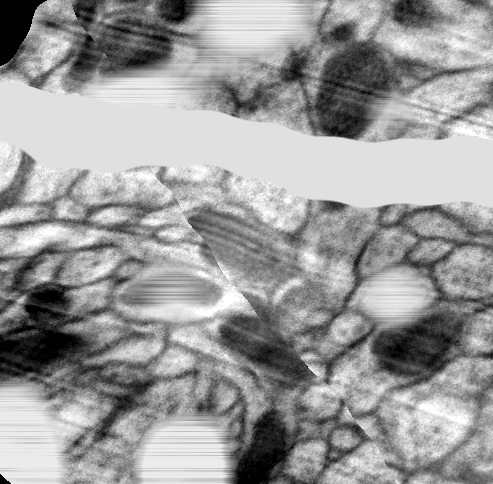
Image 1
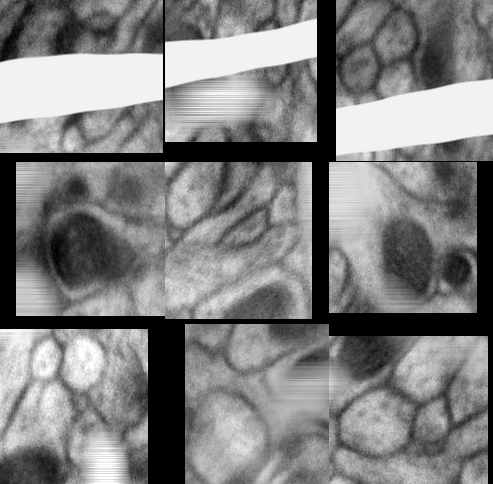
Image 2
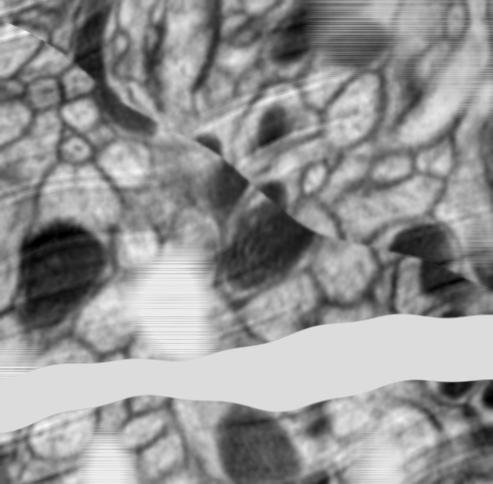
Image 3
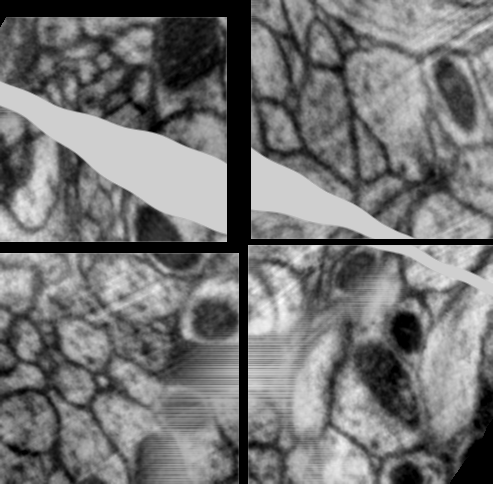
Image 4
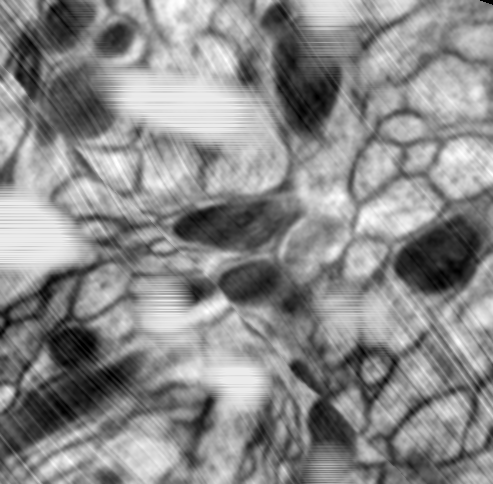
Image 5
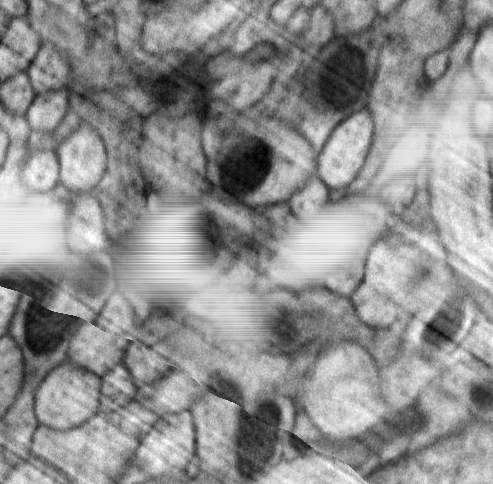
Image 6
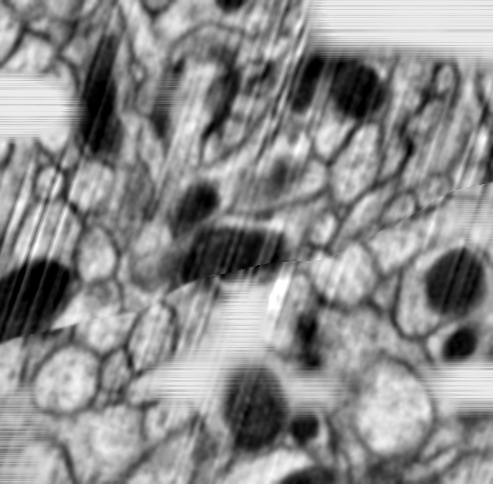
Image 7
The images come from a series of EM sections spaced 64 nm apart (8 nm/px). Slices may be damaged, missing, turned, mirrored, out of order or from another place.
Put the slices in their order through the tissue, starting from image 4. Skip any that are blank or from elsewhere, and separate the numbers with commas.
4, 6, 2, 7, 3, 5, 1

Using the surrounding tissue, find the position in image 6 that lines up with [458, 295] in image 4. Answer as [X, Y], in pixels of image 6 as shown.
[320, 441]

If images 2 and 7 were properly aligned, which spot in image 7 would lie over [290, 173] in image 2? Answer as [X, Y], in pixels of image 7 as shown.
[437, 165]

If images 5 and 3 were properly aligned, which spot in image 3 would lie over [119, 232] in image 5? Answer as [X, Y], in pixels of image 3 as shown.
[365, 176]

